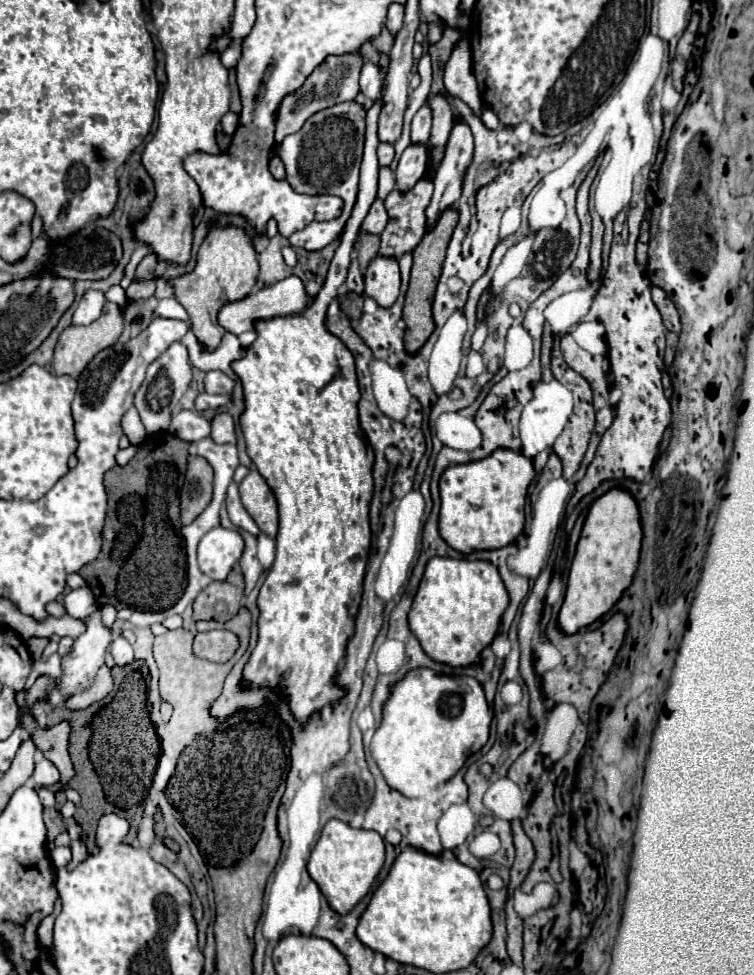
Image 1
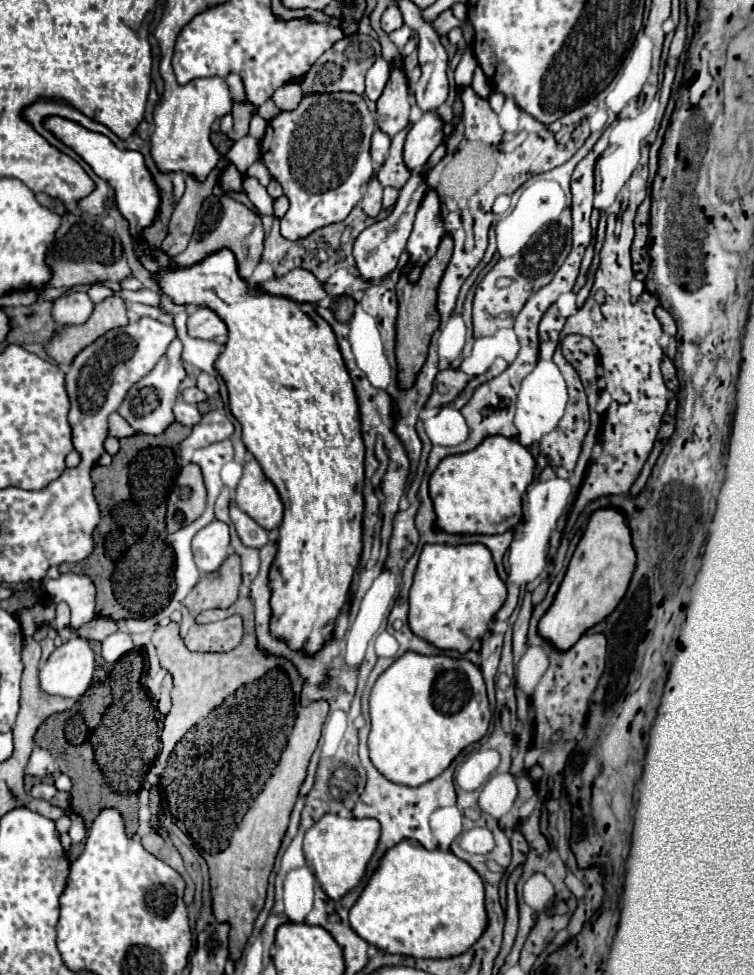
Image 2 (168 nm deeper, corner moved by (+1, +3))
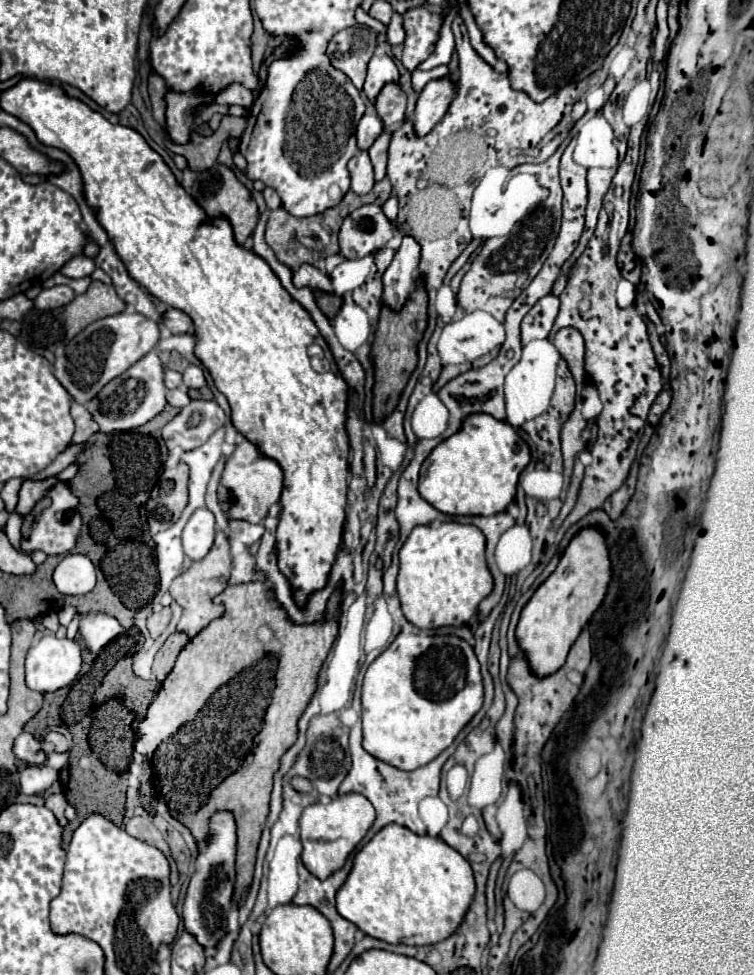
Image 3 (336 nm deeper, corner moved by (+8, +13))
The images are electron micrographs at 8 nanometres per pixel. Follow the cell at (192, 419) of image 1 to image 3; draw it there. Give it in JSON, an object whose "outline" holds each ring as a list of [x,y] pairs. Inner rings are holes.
{"outline":[[[181,387],[167,391],[167,403],[173,405],[173,407],[179,407],[179,409],[181,409],[181,407],[185,407],[189,401],[191,401],[191,399],[189,399],[187,391],[181,389]]]}

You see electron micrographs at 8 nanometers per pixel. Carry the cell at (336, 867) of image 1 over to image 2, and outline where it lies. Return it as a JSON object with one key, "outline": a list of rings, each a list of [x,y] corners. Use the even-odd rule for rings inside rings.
{"outline":[[[324,815],[308,833],[304,835],[304,855],[306,863],[312,867],[316,881],[332,897],[340,901],[348,895],[366,875],[368,861],[372,859],[380,839],[380,823],[376,819],[344,819],[338,815]]]}

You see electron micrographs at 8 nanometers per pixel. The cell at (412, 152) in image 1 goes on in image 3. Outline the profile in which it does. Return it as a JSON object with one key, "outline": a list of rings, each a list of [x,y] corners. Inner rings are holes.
{"outline":[[[449,75],[429,81],[421,91],[415,107],[415,133],[427,135],[443,119],[455,95],[457,87]]]}

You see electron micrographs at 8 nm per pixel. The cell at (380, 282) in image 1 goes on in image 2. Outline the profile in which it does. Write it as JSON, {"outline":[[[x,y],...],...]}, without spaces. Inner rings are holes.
{"outline":[[[412,171],[410,179],[406,181],[406,185],[400,189],[400,197],[396,207],[392,209],[392,213],[384,219],[378,221],[370,227],[366,227],[358,239],[354,241],[354,259],[356,259],[356,269],[368,279],[368,281],[384,281],[398,265],[398,257],[406,247],[408,235],[412,231],[412,223],[414,223],[414,215],[418,211],[418,205],[424,197],[424,191],[428,187],[428,177],[422,175],[420,171]]]}

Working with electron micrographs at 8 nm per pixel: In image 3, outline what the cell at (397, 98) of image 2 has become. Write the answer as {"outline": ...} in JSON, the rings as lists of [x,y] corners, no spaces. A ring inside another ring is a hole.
{"outline":[[[389,83],[389,87],[383,87],[381,95],[377,97],[375,109],[377,109],[377,115],[381,117],[381,121],[385,123],[387,131],[395,131],[397,129],[395,123],[403,121],[405,103],[407,103],[407,97],[399,85]]]}

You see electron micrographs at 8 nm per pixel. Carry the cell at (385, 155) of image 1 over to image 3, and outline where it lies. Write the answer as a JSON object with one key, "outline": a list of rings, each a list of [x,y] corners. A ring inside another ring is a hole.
{"outline":[[[365,113],[361,117],[361,121],[357,123],[357,131],[355,131],[355,135],[357,135],[357,147],[363,149],[363,151],[367,151],[375,143],[375,139],[381,135],[381,131],[383,131],[381,119],[377,115]]]}

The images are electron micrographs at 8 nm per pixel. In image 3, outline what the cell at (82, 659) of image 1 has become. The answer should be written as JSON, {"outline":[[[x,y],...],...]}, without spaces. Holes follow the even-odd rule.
{"outline":[[[45,635],[37,645],[27,651],[25,657],[25,681],[27,687],[39,693],[57,691],[73,683],[81,669],[79,643],[69,639],[57,639]]]}

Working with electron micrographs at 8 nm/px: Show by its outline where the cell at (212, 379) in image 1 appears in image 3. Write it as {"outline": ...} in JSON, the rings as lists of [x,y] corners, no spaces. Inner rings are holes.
{"outline":[[[189,365],[185,371],[183,371],[183,385],[189,387],[189,389],[199,389],[205,385],[205,377],[203,377],[203,369],[201,367],[195,367],[195,365]]]}

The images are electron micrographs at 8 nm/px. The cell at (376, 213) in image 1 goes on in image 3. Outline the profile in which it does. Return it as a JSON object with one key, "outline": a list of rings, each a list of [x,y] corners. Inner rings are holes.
{"outline":[[[359,151],[355,157],[351,157],[347,163],[347,169],[351,175],[351,189],[357,191],[359,195],[369,193],[375,179],[373,179],[373,165],[369,161],[367,151]]]}

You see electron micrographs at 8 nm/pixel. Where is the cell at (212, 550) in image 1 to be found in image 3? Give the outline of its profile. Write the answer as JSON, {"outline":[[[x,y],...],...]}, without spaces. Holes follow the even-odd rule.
{"outline":[[[197,509],[185,529],[183,529],[183,551],[187,557],[195,559],[203,559],[211,545],[213,545],[213,537],[215,537],[215,517],[209,509]]]}

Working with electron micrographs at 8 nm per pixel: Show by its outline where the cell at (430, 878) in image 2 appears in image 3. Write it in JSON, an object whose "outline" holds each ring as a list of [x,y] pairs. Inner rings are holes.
{"outline":[[[387,825],[353,857],[351,873],[337,891],[337,911],[347,921],[355,923],[365,935],[405,945],[433,945],[457,931],[469,903],[473,899],[475,879],[465,857],[449,847],[439,837],[415,835],[407,827]]]}

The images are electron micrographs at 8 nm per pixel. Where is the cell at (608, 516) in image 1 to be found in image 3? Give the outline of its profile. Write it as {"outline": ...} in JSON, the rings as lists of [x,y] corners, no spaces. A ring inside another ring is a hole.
{"outline":[[[593,527],[579,531],[579,535],[575,535],[569,547],[565,549],[557,569],[523,607],[515,629],[517,643],[533,675],[547,677],[563,667],[571,645],[575,643],[581,629],[587,625],[591,615],[601,605],[609,581],[611,581],[611,563],[601,531]]]}

